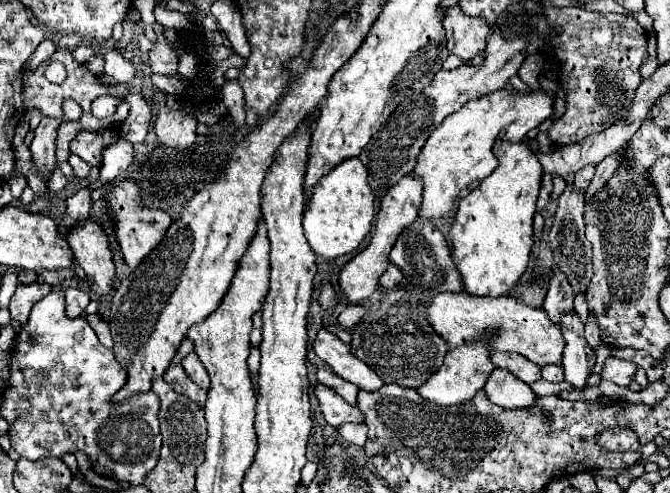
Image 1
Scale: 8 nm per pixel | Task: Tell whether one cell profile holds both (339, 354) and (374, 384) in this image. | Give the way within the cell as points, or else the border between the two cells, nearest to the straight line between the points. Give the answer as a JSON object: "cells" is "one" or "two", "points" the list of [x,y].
{"cells":"one","points":[[354,362]]}

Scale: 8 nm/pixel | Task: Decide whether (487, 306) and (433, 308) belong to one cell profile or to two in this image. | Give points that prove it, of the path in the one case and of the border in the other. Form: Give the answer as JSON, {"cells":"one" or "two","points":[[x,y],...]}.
{"cells":"one","points":[[471,315]]}

